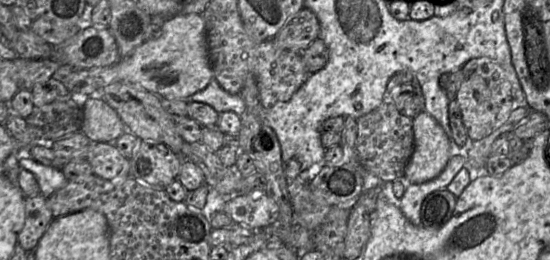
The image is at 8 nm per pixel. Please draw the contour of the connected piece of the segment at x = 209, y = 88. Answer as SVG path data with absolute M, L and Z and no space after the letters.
M213 78L201 91L181 99L189 102L199 102L211 106L216 112L231 111L241 116L246 110L246 104L240 94L232 95L226 92Z

